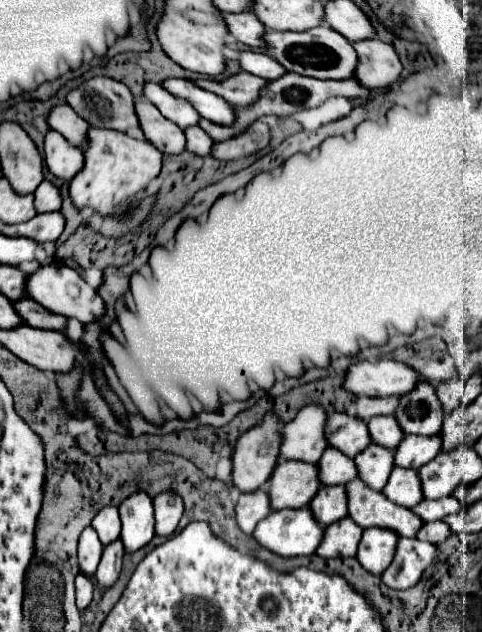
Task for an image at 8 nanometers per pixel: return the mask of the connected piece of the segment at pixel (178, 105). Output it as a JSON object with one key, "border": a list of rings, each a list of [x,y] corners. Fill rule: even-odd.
{"border":[[[145,83],[143,87],[145,97],[161,111],[161,115],[169,121],[173,121],[175,125],[179,125],[181,129],[197,125],[199,123],[199,113],[185,101],[179,97],[169,95],[161,85],[157,83]]]}

